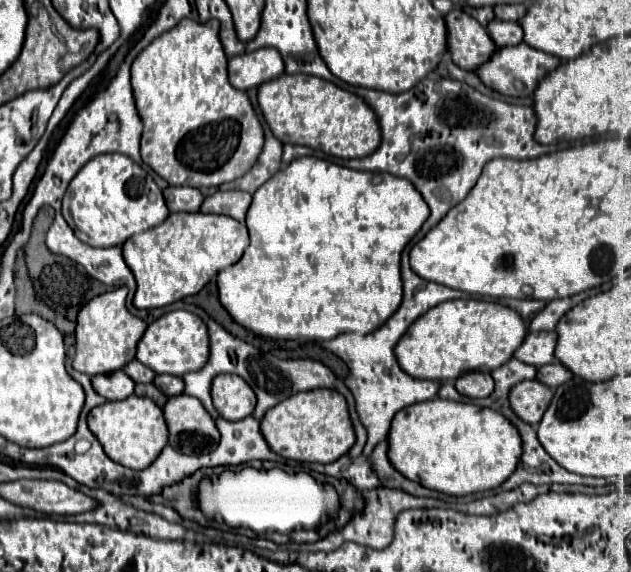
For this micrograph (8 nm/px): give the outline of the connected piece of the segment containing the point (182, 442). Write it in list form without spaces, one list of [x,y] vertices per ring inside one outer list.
[[[187,394],[173,396],[163,406],[163,412],[169,426],[169,446],[173,450],[179,450],[181,454],[209,454],[219,446],[219,430],[215,426],[215,420],[207,414],[197,398],[191,398]]]

